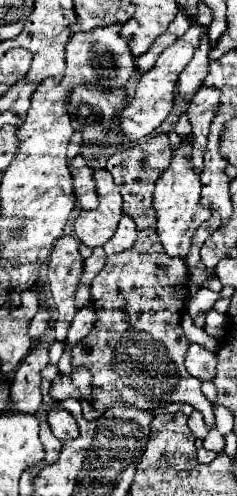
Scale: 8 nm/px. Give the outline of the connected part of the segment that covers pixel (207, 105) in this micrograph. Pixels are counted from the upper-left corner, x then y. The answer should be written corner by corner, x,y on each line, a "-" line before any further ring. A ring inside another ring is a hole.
202,85
194,99
188,105
188,119
192,123
192,135
194,135
194,153
192,153
192,161
194,161
194,169
200,173
204,169
202,163
202,155
206,149
206,139
208,139
208,129
212,119
216,117
216,109
220,105
220,89
210,89
206,85

